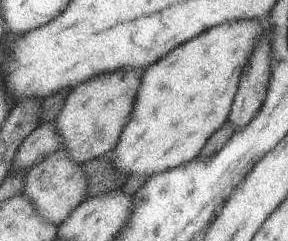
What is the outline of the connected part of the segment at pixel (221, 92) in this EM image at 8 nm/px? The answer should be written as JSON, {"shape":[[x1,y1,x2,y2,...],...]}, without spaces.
{"shape":[[259,19,226,21,176,47,166,57,144,69,140,87,136,91,132,115,126,121,120,139,111,152,114,167,126,173,128,177,135,174,150,178,154,174,174,169,199,157,212,133,216,133,229,120,242,71,246,69,248,59,265,30,266,21]]}

